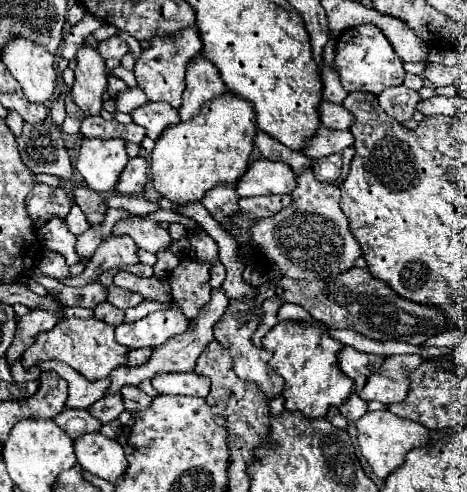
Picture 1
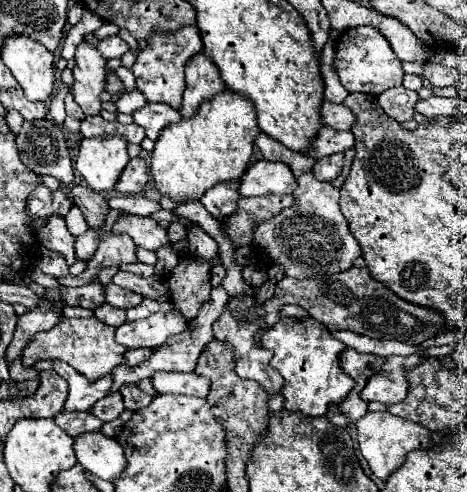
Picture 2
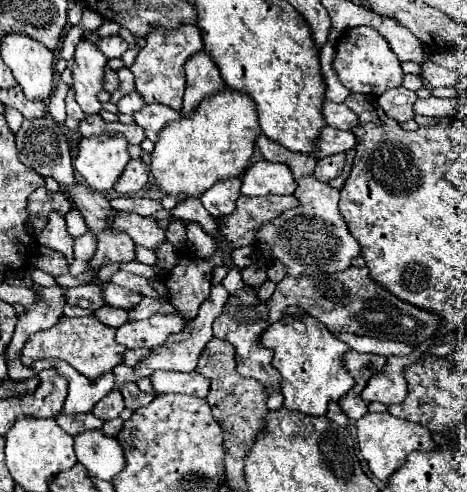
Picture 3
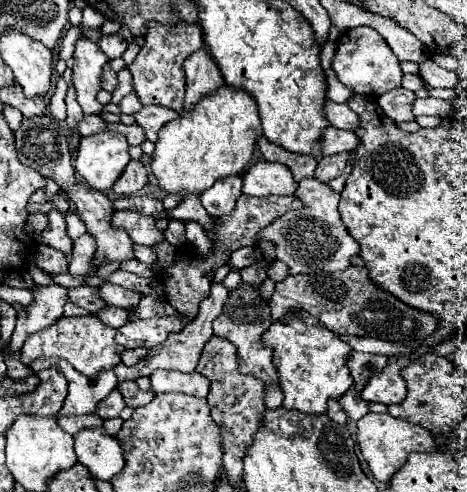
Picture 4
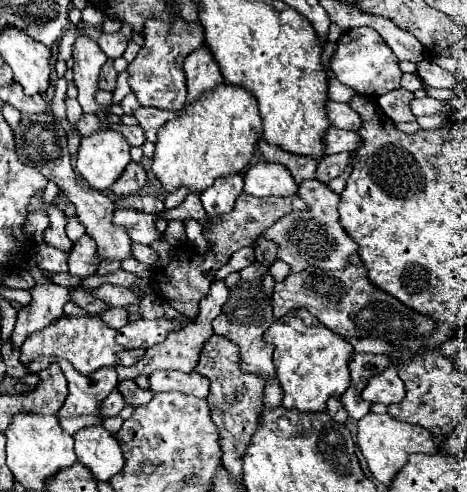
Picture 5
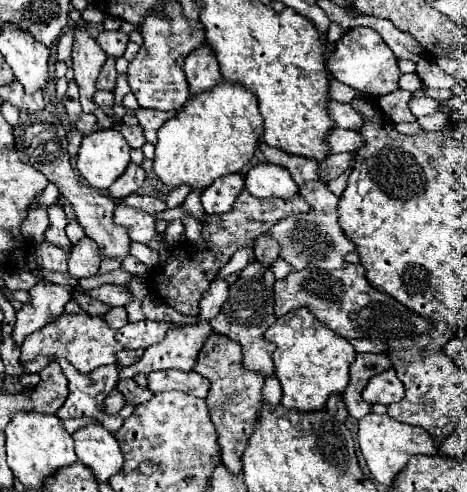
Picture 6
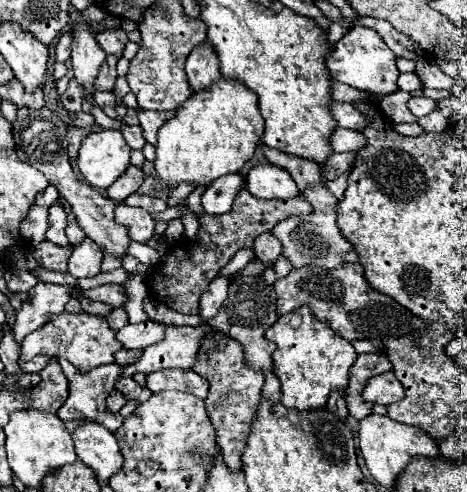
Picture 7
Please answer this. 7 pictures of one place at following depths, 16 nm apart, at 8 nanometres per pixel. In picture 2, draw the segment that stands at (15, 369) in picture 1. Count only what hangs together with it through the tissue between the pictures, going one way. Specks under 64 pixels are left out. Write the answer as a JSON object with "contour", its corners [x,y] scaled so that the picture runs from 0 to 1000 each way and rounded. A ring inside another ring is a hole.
{"contour":[[[30,732],[30,736],[21,740],[21,764],[26,764],[26,772],[30,772],[30,776],[73,772],[73,768],[81,768],[81,760],[86,760],[86,756],[81,756],[77,748],[73,748],[73,756],[69,756],[64,748],[51,748],[43,732]]]}

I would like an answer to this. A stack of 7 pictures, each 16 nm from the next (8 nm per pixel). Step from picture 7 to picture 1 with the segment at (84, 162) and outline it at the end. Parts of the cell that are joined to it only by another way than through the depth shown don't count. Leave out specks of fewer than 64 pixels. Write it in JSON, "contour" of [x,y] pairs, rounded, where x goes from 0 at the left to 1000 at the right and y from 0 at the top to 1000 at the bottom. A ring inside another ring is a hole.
{"contour":[[[184,280],[163,329],[167,350],[201,390],[240,390],[266,337],[274,333],[261,280]]]}

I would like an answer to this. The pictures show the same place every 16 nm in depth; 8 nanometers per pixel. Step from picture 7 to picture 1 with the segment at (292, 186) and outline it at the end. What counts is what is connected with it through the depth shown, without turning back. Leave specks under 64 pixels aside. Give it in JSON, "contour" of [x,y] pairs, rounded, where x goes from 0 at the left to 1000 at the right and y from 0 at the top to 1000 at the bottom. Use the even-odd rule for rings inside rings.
{"contour":[[[544,325],[527,354],[505,370],[505,390],[518,402],[570,394],[621,394],[634,382],[634,354],[608,329]]]}

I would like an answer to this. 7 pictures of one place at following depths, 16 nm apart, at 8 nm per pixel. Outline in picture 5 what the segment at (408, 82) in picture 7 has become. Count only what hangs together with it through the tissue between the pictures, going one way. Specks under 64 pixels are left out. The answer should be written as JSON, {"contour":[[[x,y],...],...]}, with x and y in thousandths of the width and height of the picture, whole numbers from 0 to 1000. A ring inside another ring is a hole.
{"contour":[[[865,150],[857,175],[869,179],[869,183],[878,183],[878,187],[891,187],[891,183],[899,183],[908,175],[908,167],[899,163],[895,150]]]}

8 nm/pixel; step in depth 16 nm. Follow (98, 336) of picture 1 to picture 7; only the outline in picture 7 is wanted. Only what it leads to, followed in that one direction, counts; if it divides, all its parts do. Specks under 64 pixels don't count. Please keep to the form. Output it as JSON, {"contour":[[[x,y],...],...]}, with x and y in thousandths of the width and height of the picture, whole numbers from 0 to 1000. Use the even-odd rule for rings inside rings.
{"contour":[[[133,634],[128,642],[111,642],[111,654],[103,654],[94,667],[81,667],[77,675],[60,679],[51,695],[43,699],[43,732],[60,736],[81,720],[94,720],[103,728],[141,728],[163,744],[171,756],[193,756],[197,748],[210,748],[218,740],[244,740],[248,728],[244,720],[261,703],[248,691],[248,675],[231,663],[231,654],[218,642],[197,642],[197,638],[150,638]]]}

